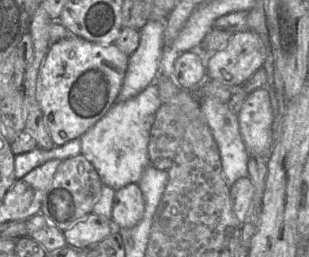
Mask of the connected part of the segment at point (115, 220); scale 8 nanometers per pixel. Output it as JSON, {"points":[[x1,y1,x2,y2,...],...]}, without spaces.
{"points":[[131,183,115,192,111,222,118,229,132,228,140,222,144,211,139,183]]}

